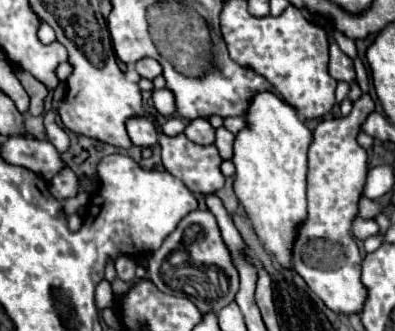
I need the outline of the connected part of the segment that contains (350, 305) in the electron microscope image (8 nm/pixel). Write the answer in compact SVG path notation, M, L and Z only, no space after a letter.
M363 95L353 103L349 117L321 121L309 147L309 217L299 227L295 239L293 269L337 315L361 313L367 299L367 287L361 283L361 255L351 235L351 219L357 215L357 205L367 179L365 149L357 143L357 133L371 111L373 101L369 95Z

